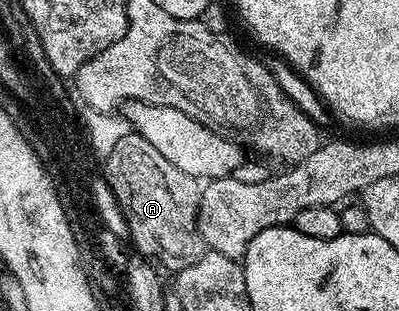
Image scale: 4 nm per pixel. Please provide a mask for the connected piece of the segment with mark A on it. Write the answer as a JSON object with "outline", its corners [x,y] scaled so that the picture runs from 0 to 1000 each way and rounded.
{"outline":[[[313,431],[261,505],[258,556],[323,727],[331,788],[353,823],[396,836],[426,881],[489,849],[519,807],[494,733],[494,678],[506,595],[496,569],[459,559],[449,534],[419,521],[368,444]]]}

